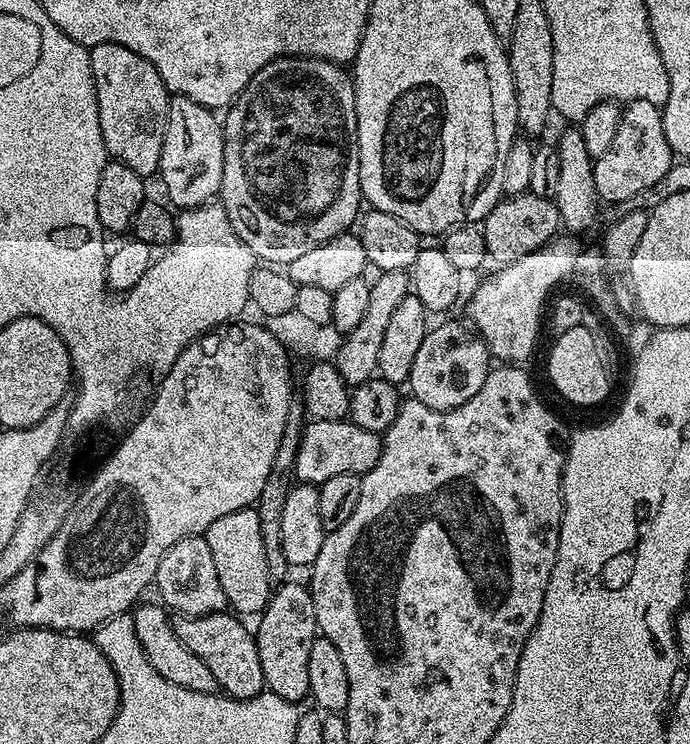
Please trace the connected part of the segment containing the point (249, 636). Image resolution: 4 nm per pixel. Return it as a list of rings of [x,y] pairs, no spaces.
[[[231,611],[211,612],[205,616],[180,616],[175,621],[178,638],[206,666],[216,679],[217,689],[223,695],[233,700],[249,700],[265,691],[262,662],[258,662],[258,646],[251,627],[247,628],[245,621]]]

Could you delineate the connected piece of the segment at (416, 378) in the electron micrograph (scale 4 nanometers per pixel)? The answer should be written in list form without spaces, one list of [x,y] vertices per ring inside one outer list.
[[[467,323],[440,324],[429,327],[426,338],[422,338],[422,346],[418,346],[418,354],[414,354],[412,369],[406,381],[411,399],[422,402],[422,406],[430,406],[430,410],[454,410],[478,390],[482,390],[482,382],[486,382],[490,371],[490,353],[484,339]]]

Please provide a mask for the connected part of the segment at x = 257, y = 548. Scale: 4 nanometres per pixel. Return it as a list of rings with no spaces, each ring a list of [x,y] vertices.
[[[255,507],[234,510],[234,514],[222,514],[218,522],[210,522],[203,537],[210,546],[214,570],[218,570],[218,582],[222,582],[222,594],[227,607],[244,618],[259,617],[272,597],[274,581],[268,572],[266,546]]]

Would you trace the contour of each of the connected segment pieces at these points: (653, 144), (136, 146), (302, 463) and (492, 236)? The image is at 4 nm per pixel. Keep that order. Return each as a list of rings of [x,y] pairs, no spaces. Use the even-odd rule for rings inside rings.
[[[629,100],[623,105],[618,131],[614,133],[610,150],[594,160],[597,197],[608,204],[632,198],[635,193],[647,190],[654,182],[658,182],[673,163],[674,153],[670,142],[666,142],[663,111],[645,100]]]
[[[99,44],[90,50],[90,66],[94,74],[94,86],[98,98],[98,122],[102,126],[104,145],[112,160],[121,160],[130,170],[145,178],[155,177],[160,171],[162,158],[162,138],[166,126],[166,110],[170,93],[162,82],[158,70],[146,58],[126,50],[117,44]]]
[[[351,419],[312,420],[305,423],[300,444],[296,447],[294,476],[301,484],[321,485],[338,474],[355,476],[368,472],[378,462],[382,447],[381,433],[362,430]]]
[[[524,192],[521,196],[504,196],[486,214],[482,222],[482,231],[485,238],[485,250],[492,260],[497,260],[497,265],[503,266],[514,262],[518,258],[526,258],[534,250],[546,247],[557,239],[561,231],[560,215],[555,199],[547,200],[535,196],[533,192]]]

